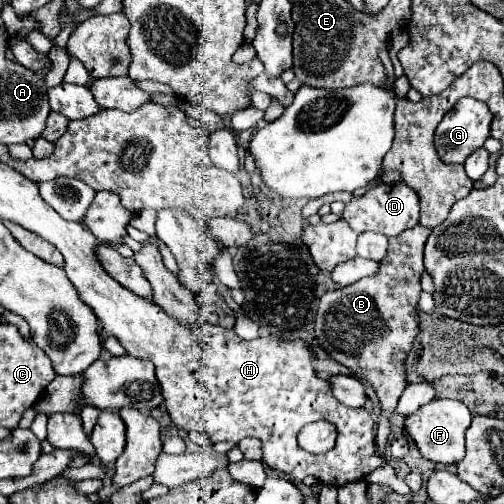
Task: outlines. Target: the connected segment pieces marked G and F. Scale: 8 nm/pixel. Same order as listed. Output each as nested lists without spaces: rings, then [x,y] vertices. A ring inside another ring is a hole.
[[[462,98],[454,104],[454,108],[442,118],[442,122],[436,128],[434,134],[434,146],[442,162],[446,164],[462,164],[466,158],[482,148],[484,140],[490,136],[490,124],[492,124],[492,114],[484,102],[478,102],[474,98]]]
[[[432,400],[426,406],[422,406],[418,412],[414,412],[412,416],[406,418],[406,428],[408,434],[414,438],[414,442],[418,444],[420,452],[424,458],[436,462],[436,464],[456,464],[464,458],[464,434],[470,428],[472,422],[472,414],[468,410],[466,404],[462,404],[460,400]]]

